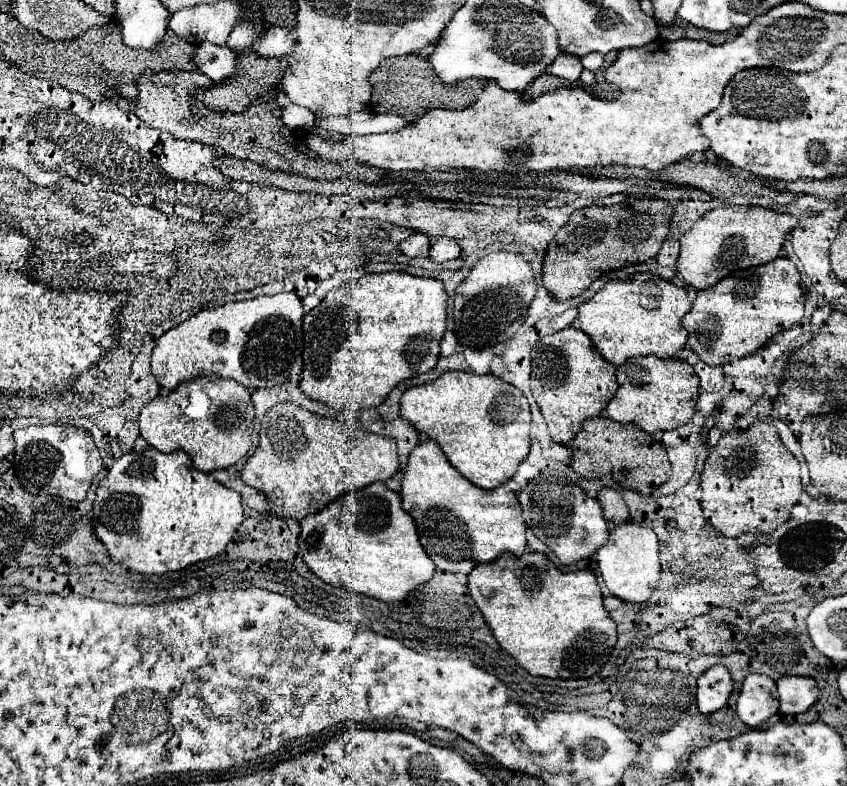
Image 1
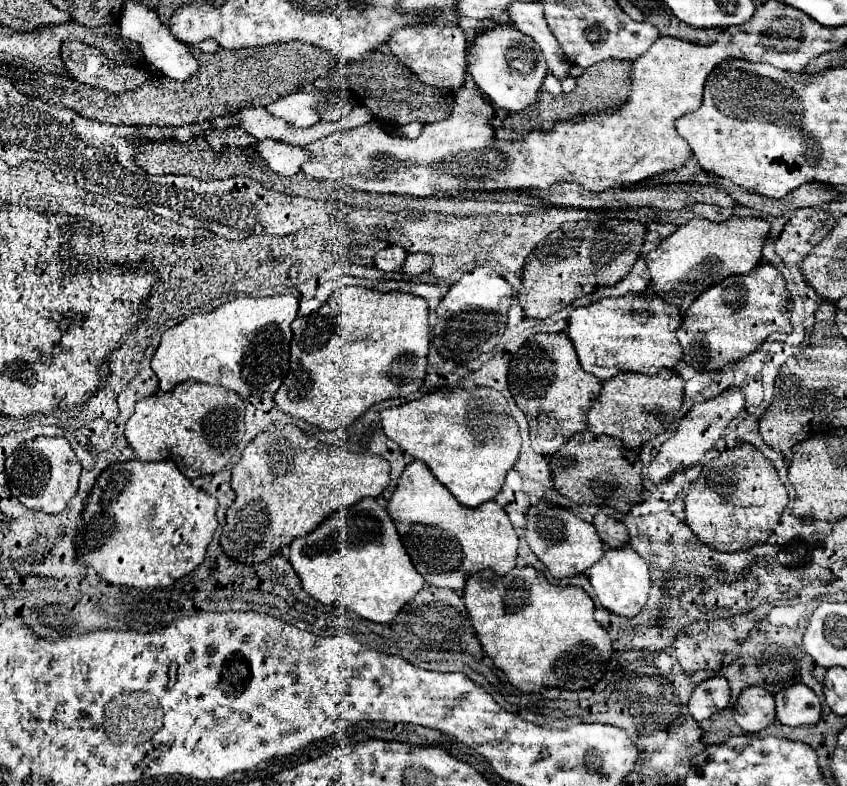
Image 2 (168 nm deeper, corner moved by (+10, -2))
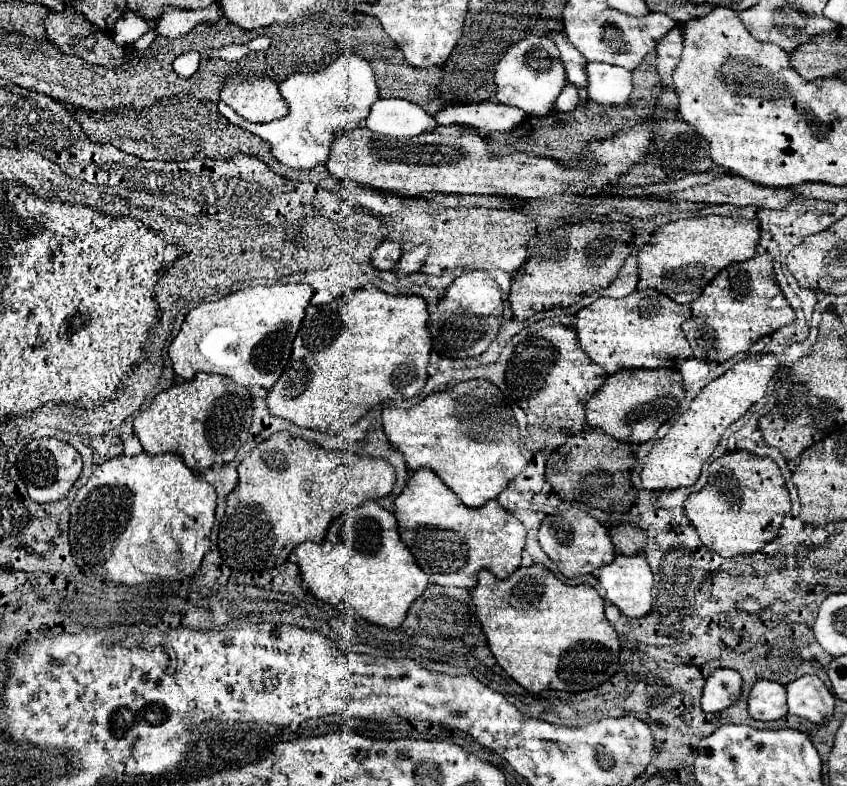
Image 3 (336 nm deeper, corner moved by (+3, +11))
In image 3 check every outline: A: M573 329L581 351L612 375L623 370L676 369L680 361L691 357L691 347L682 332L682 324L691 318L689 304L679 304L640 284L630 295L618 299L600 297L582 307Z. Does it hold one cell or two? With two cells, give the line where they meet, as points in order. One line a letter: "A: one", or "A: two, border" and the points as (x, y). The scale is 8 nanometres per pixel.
A: one

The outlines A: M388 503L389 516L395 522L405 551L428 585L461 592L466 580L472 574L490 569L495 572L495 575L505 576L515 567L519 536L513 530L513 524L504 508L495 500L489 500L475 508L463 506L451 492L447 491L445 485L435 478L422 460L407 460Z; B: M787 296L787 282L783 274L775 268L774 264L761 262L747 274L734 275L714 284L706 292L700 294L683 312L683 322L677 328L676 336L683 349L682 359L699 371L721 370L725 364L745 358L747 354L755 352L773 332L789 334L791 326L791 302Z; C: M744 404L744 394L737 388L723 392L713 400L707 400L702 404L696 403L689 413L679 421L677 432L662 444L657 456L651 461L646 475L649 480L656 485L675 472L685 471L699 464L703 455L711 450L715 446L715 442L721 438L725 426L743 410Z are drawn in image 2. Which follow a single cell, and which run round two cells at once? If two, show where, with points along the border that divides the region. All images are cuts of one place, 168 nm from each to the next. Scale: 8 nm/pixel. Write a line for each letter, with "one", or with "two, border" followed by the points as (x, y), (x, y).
A: one
B: one
C: one

